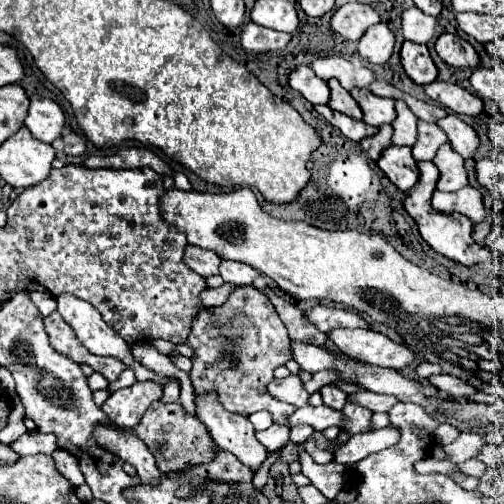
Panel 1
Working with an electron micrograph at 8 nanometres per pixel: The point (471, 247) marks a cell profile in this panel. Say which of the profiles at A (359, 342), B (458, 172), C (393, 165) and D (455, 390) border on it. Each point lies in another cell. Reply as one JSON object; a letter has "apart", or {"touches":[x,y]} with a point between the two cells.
{"A":"apart","B":{"touches":[438,171]},"C":{"touches":[418,179]},"D":"apart"}

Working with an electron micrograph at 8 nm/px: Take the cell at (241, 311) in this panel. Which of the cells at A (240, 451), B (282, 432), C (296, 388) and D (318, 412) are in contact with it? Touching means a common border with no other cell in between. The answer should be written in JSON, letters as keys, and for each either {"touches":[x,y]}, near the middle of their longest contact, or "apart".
{"A":{"touches":[221,405]},"B":{"touches":[281,425]},"C":{"touches":[276,398]},"D":{"touches":[290,415]}}

